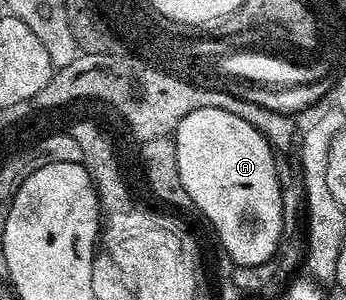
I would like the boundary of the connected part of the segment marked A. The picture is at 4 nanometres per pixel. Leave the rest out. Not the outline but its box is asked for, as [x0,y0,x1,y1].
[175,107,285,266]

